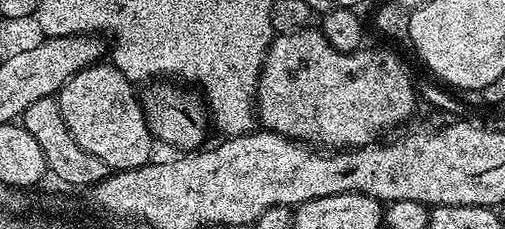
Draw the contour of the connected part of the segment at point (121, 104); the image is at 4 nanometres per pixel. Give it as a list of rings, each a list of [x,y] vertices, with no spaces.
[[[101,62],[92,64],[86,70],[74,74],[74,78],[70,78],[70,82],[66,82],[66,86],[58,93],[62,118],[70,134],[74,134],[74,142],[78,142],[82,150],[90,150],[94,158],[102,158],[102,162],[106,162],[109,170],[118,172],[134,170],[153,159],[154,137],[148,128],[148,120],[144,117],[144,108],[138,99],[138,92],[132,89],[132,84],[133,81],[124,73],[119,72],[115,64]]]

